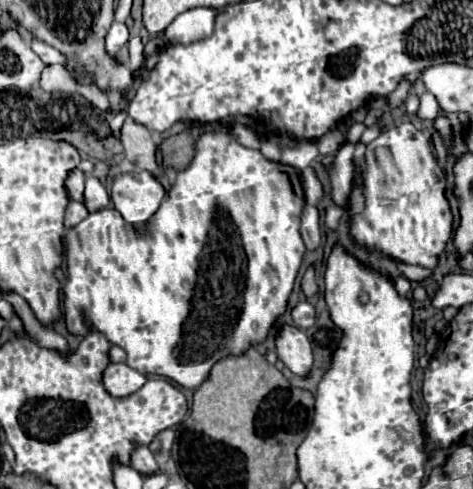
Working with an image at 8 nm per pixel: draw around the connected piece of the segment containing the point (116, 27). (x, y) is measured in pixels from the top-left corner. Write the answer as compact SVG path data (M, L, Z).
M111 24L109 28L109 34L105 38L105 50L107 54L117 54L119 48L129 40L129 30L125 24Z

